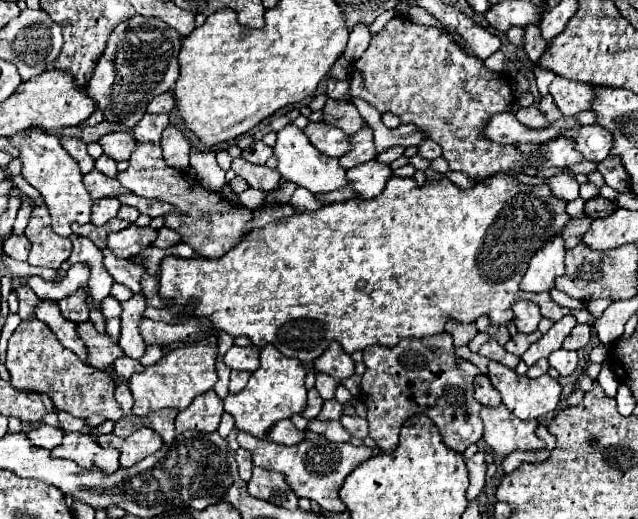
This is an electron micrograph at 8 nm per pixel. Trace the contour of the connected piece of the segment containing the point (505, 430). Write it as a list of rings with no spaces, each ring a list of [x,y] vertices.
[[[504,405],[492,409],[482,407],[480,417],[484,421],[484,441],[488,447],[500,455],[506,457],[512,451],[542,451],[546,449],[546,443],[536,437],[536,421],[522,421],[514,417]]]

